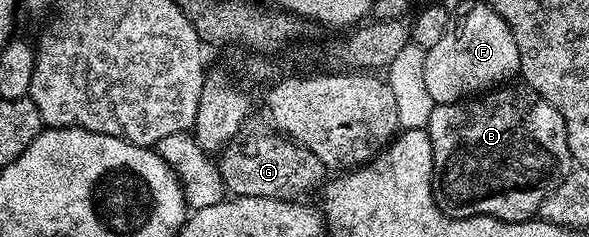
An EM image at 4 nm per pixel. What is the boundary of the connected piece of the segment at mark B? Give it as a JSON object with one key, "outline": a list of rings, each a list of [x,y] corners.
{"outline":[[[495,87],[478,99],[432,104],[425,126],[433,143],[433,188],[439,210],[451,217],[495,217],[499,221],[530,221],[557,183],[573,168],[565,119],[541,95],[526,87]]]}

